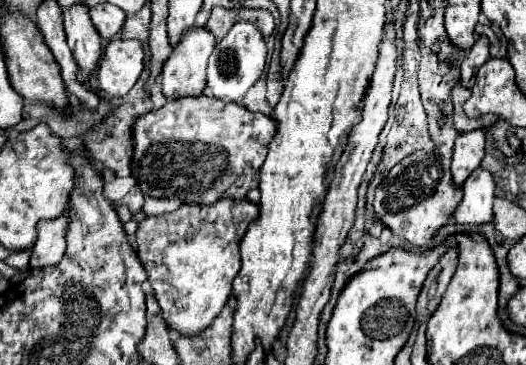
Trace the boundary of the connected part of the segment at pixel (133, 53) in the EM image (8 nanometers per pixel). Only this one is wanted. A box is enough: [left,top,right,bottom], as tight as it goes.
[99,39,143,97]

